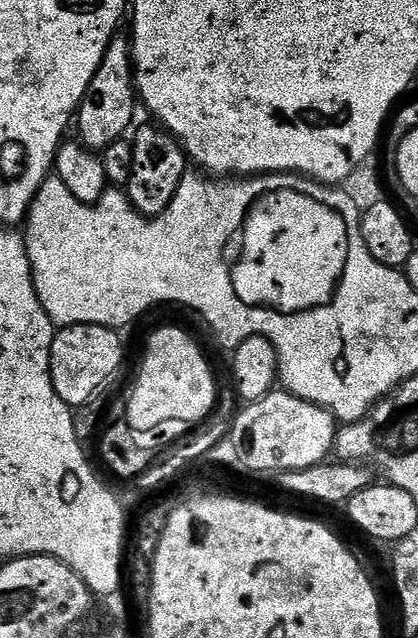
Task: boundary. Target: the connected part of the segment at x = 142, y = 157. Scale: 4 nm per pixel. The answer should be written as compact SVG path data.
M158 123L143 125L130 138L133 151L133 175L129 175L125 192L131 205L144 217L156 217L164 213L181 187L181 179L189 172L189 158L183 145L168 129Z

